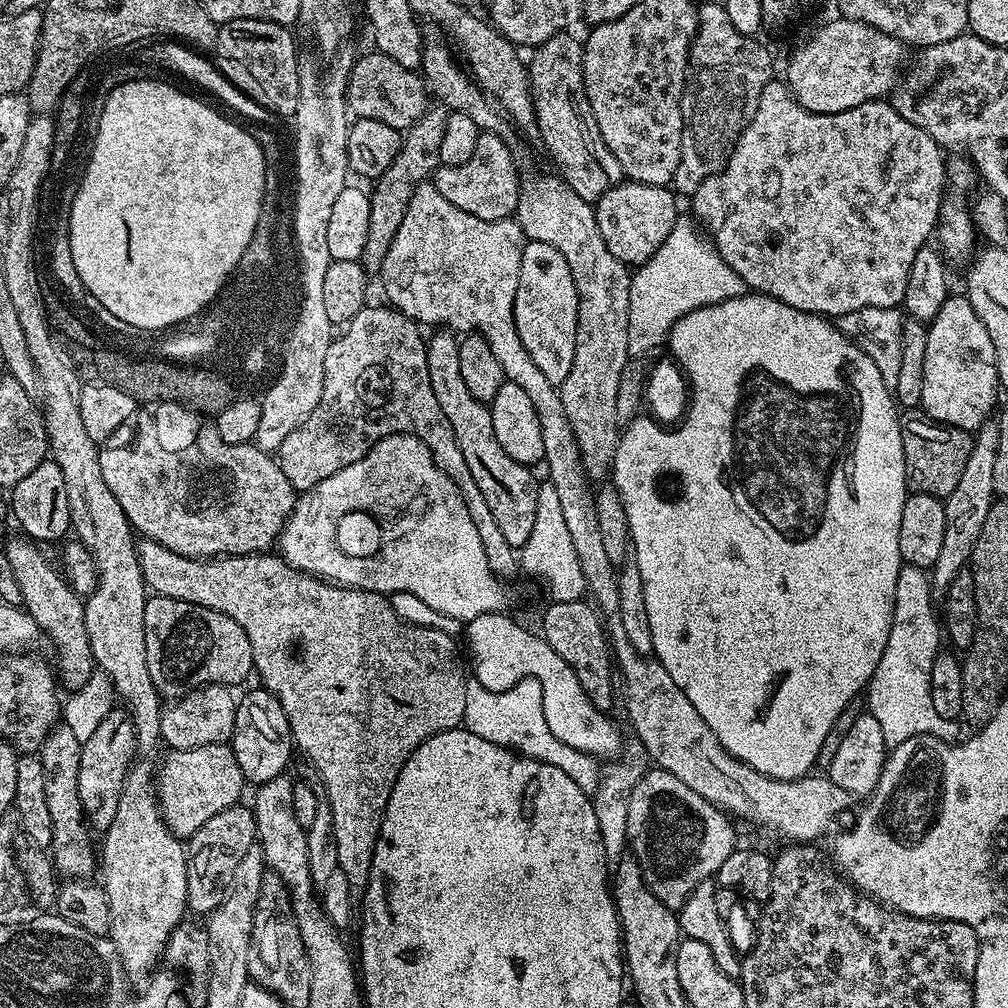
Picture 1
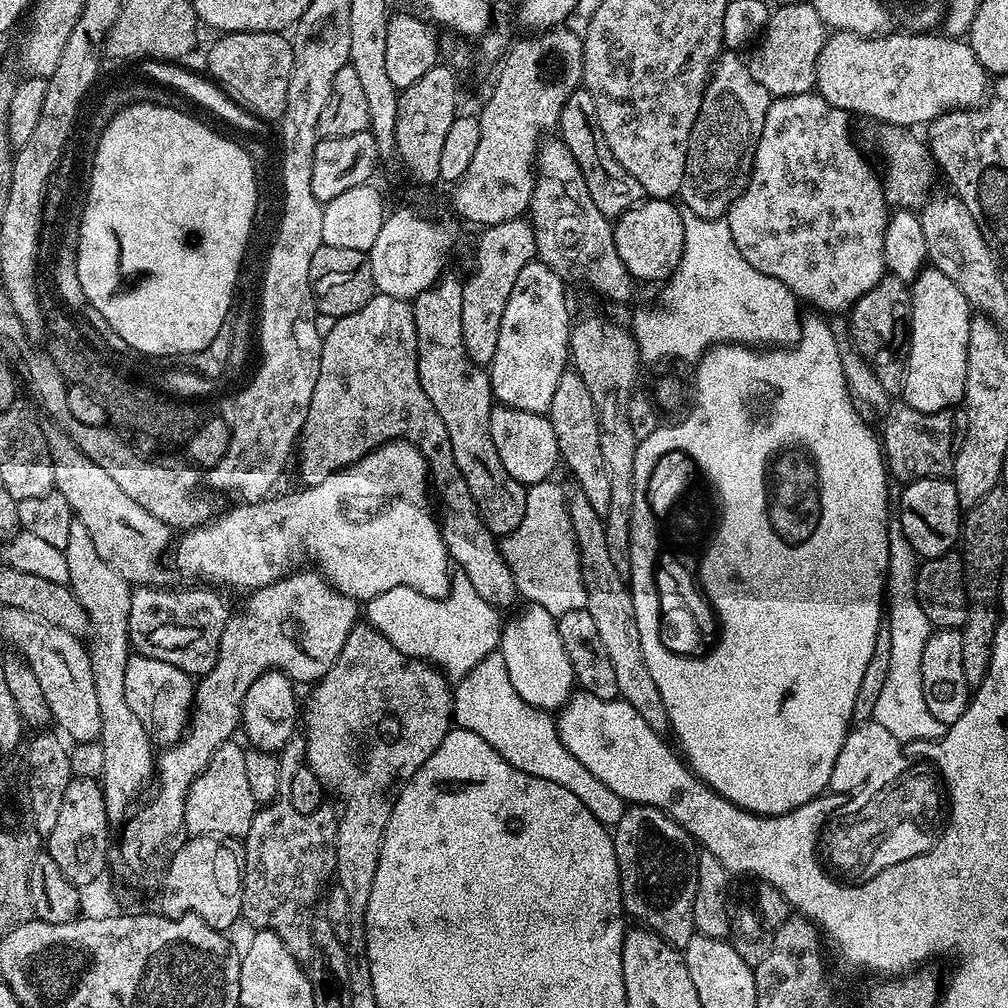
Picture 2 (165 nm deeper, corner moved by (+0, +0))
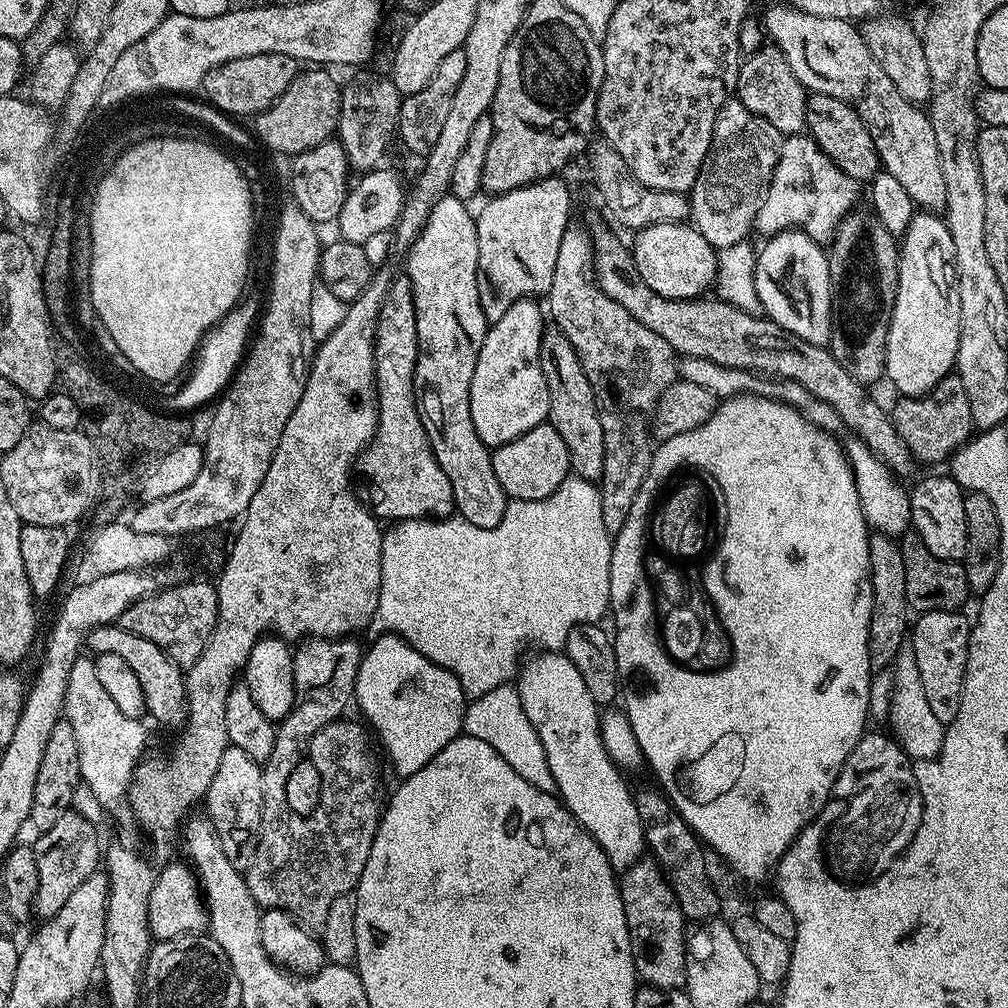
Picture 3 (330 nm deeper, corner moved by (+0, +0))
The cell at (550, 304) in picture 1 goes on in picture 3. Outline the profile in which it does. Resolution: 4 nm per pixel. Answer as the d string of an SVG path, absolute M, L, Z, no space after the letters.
M535 299L516 300L498 322L490 325L482 350L478 354L478 366L474 366L474 378L470 382L470 418L478 438L489 448L495 450L506 442L514 442L526 430L534 430L548 418L548 387L540 365L540 339L546 327L546 316Z

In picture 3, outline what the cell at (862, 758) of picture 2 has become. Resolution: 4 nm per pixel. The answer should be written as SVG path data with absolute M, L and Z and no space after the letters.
M869 731L864 735L861 740L856 743L854 750L850 750L850 758L846 758L846 762L842 766L842 770L838 774L838 778L834 782L832 787L832 796L835 799L848 800L848 805L844 808L844 813L840 816L840 821L836 825L829 827L826 832L826 839L824 842L824 859L826 861L826 867L833 876L836 877L837 881L840 882L851 882L853 885L865 883L870 880L876 880L882 873L891 866L891 864L899 858L899 856L908 849L909 842L914 838L914 834L918 830L920 825L920 819L922 818L922 798L920 797L921 790L918 786L914 776L914 768L910 763L907 752L904 752L899 743L891 735L885 734L883 736L880 732Z

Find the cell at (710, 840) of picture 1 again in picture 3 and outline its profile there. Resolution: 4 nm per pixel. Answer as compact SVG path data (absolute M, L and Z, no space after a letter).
M641 858L623 873L619 885L637 977L650 988L683 989L686 985L686 921L663 867L656 859Z

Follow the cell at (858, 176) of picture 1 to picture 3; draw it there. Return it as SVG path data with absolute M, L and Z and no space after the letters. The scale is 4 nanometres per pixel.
M807 134L789 136L781 143L780 157L774 166L774 174L770 178L768 193L764 195L762 206L756 215L755 231L764 232L765 237L776 235L777 232L799 230L806 233L815 244L824 246L836 235L840 221L853 211L856 199L860 196L861 185L850 178L830 159Z

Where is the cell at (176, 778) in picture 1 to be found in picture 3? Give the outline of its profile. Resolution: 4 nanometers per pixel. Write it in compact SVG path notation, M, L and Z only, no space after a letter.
M230 746L222 754L222 762L218 762L214 782L210 782L202 808L208 811L205 812L206 818L212 823L216 837L220 839L222 854L230 858L230 866L234 866L234 870L247 873L258 850L259 828L262 822L261 765L256 764L254 758L250 758L242 750Z

